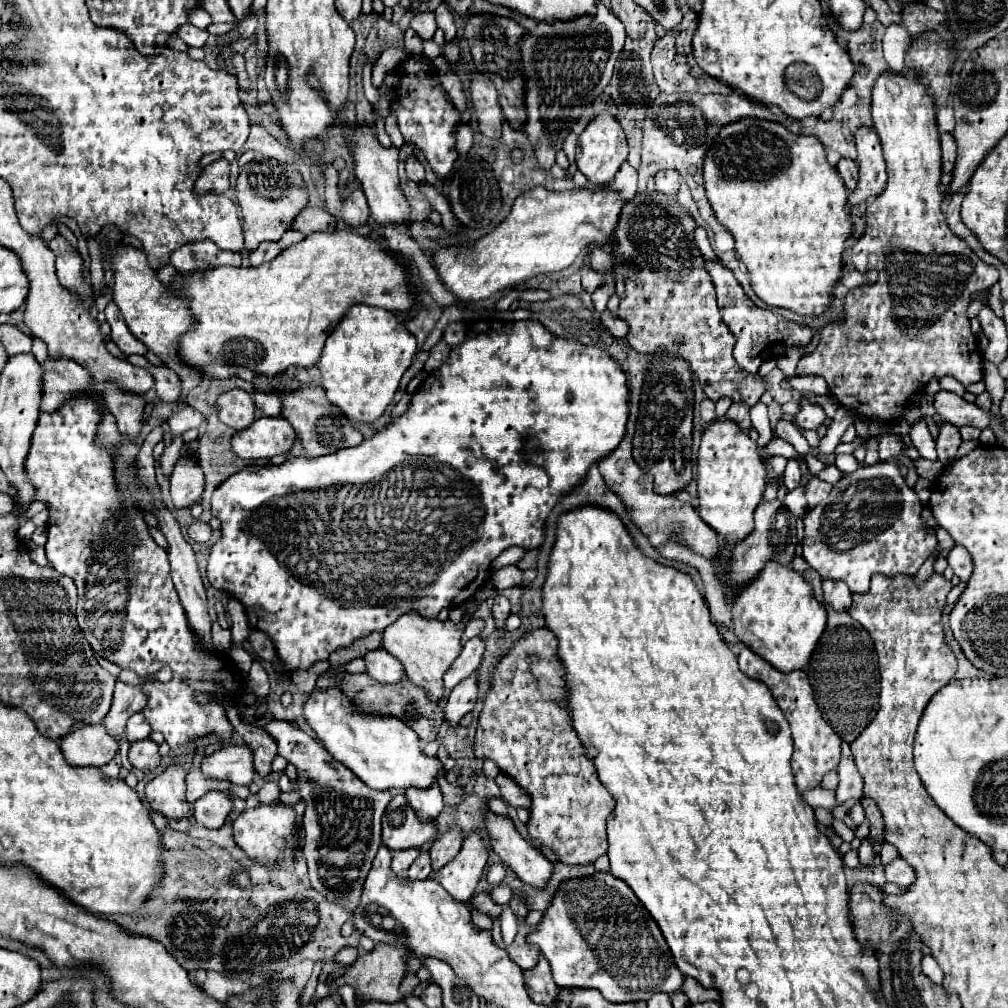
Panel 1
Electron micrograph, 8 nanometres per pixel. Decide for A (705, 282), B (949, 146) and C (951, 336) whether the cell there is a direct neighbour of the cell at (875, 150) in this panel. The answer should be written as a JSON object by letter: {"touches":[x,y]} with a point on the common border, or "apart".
{"A":"apart","B":"apart","C":{"touches":[885,164]}}

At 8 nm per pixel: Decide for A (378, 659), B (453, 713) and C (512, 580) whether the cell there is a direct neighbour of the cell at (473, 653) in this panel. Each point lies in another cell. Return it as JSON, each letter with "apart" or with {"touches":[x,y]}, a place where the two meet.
{"A":"apart","B":{"touches":[459,681]},"C":"apart"}

